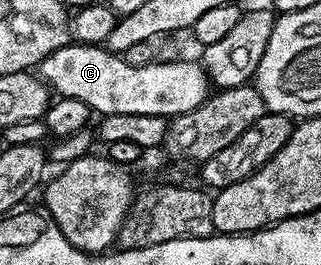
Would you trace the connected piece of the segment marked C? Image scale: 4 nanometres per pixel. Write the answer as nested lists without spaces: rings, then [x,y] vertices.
[[[70,42],[46,56],[39,65],[39,73],[57,91],[58,97],[83,102],[94,113],[101,112],[102,117],[127,114],[171,118],[191,112],[207,98],[195,83],[195,77],[203,72],[200,65],[181,60],[136,68],[125,64],[125,60],[124,55],[110,52],[105,46]]]

